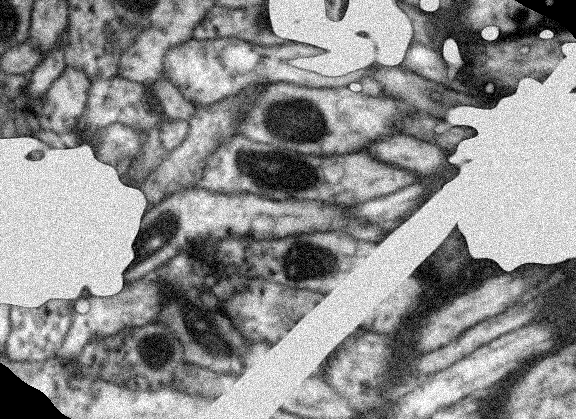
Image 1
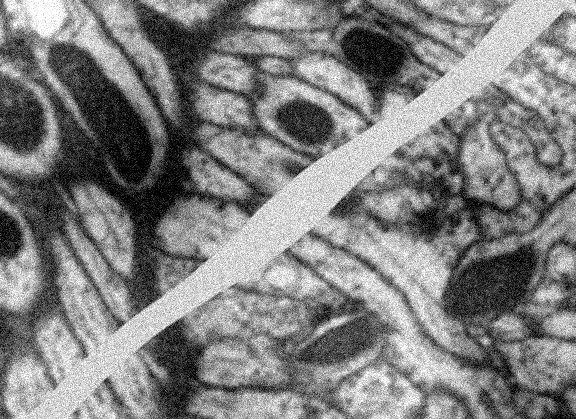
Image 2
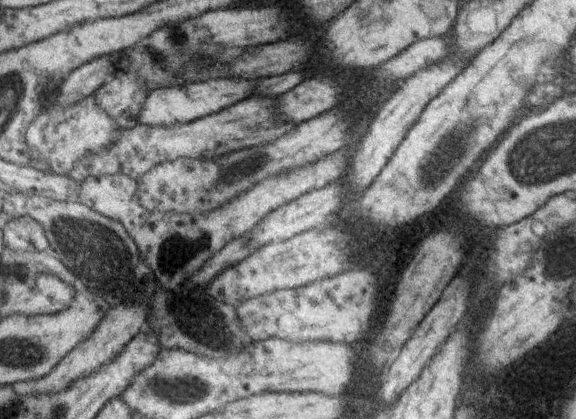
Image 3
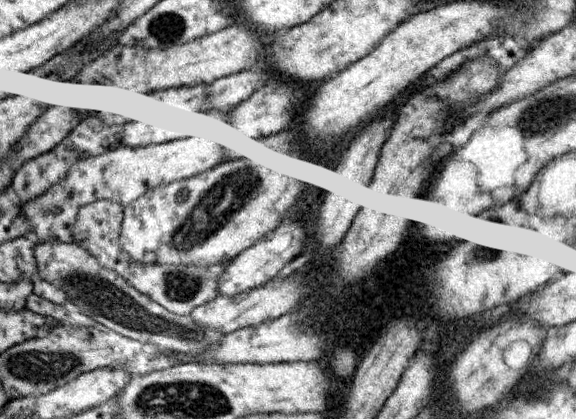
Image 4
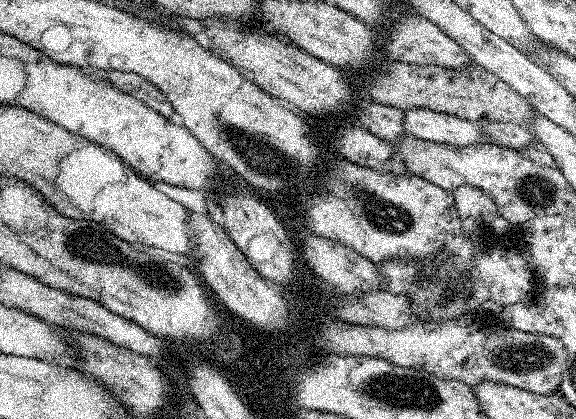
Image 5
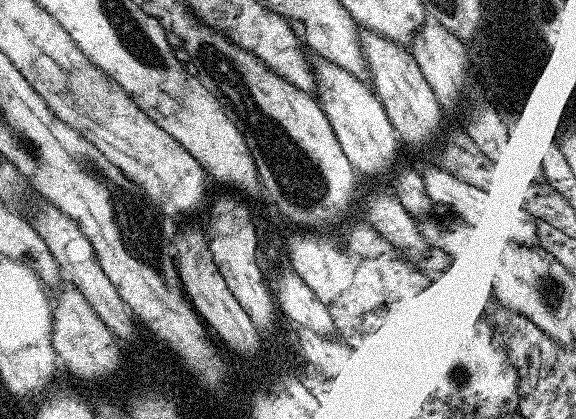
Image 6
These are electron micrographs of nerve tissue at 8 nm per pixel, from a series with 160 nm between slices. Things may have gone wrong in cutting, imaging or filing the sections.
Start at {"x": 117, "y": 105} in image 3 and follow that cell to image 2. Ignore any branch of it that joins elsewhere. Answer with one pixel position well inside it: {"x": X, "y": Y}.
{"x": 374, "y": 52}

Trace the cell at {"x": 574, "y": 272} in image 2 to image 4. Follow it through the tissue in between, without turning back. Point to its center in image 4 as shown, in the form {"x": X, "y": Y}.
{"x": 10, "y": 296}

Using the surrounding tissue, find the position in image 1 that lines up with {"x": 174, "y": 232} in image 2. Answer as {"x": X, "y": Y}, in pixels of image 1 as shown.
{"x": 335, "y": 278}

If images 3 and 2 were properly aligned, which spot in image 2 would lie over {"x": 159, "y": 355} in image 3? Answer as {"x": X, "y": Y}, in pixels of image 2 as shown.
{"x": 400, "y": 367}

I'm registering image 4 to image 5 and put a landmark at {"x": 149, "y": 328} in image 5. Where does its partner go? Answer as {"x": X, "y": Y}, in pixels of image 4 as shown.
{"x": 422, "y": 343}

